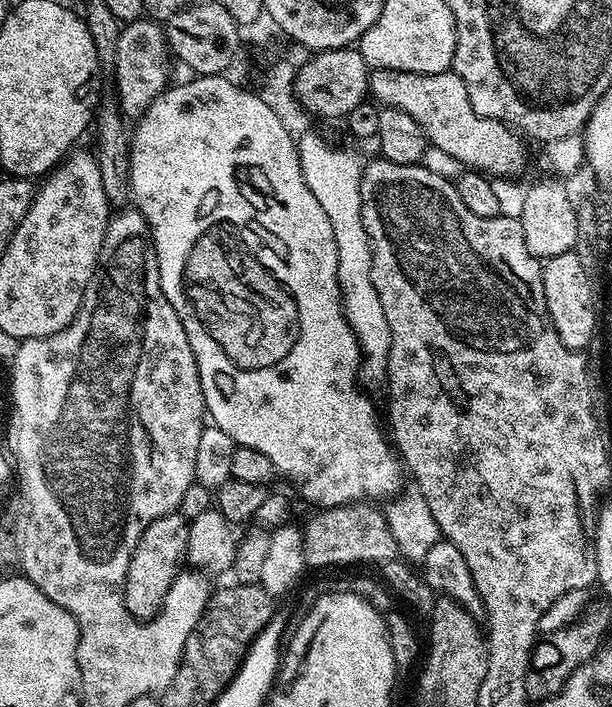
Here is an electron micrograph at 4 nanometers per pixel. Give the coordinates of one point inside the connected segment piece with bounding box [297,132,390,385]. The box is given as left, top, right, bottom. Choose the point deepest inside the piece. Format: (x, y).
(334, 174)

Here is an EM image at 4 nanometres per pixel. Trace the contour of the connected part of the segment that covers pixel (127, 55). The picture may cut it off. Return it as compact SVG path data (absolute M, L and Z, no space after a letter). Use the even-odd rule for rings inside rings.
M141 18L121 27L116 51L116 93L121 112L128 118L139 118L169 87L168 58L170 49L165 29L151 18Z

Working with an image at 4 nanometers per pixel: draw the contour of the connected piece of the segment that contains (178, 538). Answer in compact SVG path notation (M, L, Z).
M177 510L162 514L162 518L154 518L150 526L142 530L142 538L138 538L138 546L134 546L134 554L123 582L124 605L134 619L153 620L161 615L163 608L160 607L180 572L180 563L185 563L188 554L189 523L190 520Z

